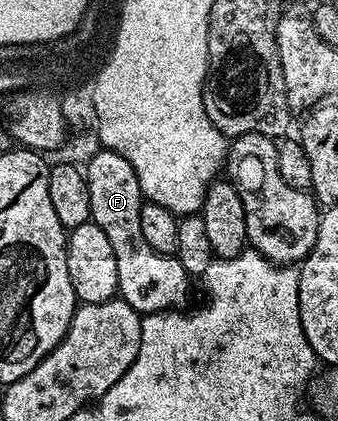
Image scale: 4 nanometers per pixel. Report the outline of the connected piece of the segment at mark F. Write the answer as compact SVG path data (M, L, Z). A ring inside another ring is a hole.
M100 148L84 165L88 183L88 199L92 199L90 219L104 231L116 255L117 296L138 314L165 313L183 308L190 293L192 278L184 271L177 256L160 255L144 239L140 228L140 207L144 204L142 188L132 171L132 163L122 153Z

